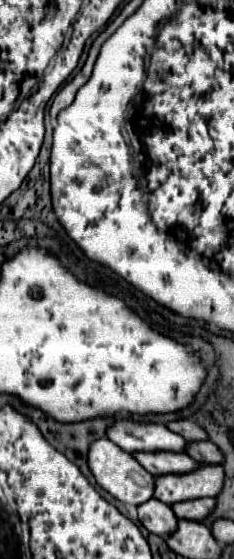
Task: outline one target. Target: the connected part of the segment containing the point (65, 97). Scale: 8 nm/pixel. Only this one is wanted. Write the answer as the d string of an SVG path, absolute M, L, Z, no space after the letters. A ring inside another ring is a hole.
M78 73L78 75L74 75L74 77L58 91L58 95L54 97L52 107L50 107L50 117L52 117L52 119L56 119L56 115L58 115L62 109L66 109L66 107L74 101L76 91L78 91L84 83L86 83L86 77L84 77L82 73Z

